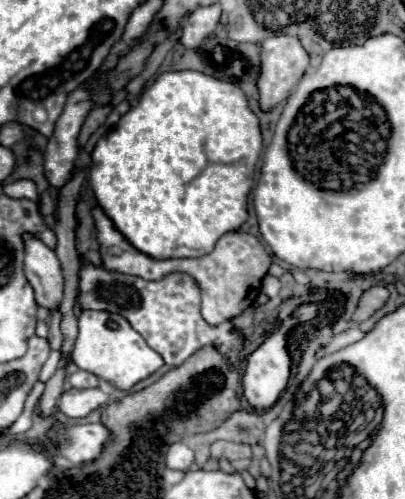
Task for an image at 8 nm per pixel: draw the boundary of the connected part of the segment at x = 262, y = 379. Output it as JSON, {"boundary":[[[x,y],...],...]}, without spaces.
{"boundary":[[[310,303],[310,305],[302,305],[298,307],[296,315],[294,317],[288,317],[280,331],[272,333],[248,359],[248,367],[246,367],[246,373],[244,373],[244,397],[248,399],[250,407],[256,409],[256,411],[264,411],[268,407],[272,407],[276,403],[276,399],[280,397],[280,393],[286,389],[288,385],[288,379],[290,379],[290,355],[288,355],[288,349],[286,349],[286,335],[288,331],[300,323],[300,321],[312,321],[320,315],[322,311],[322,303]]]}

